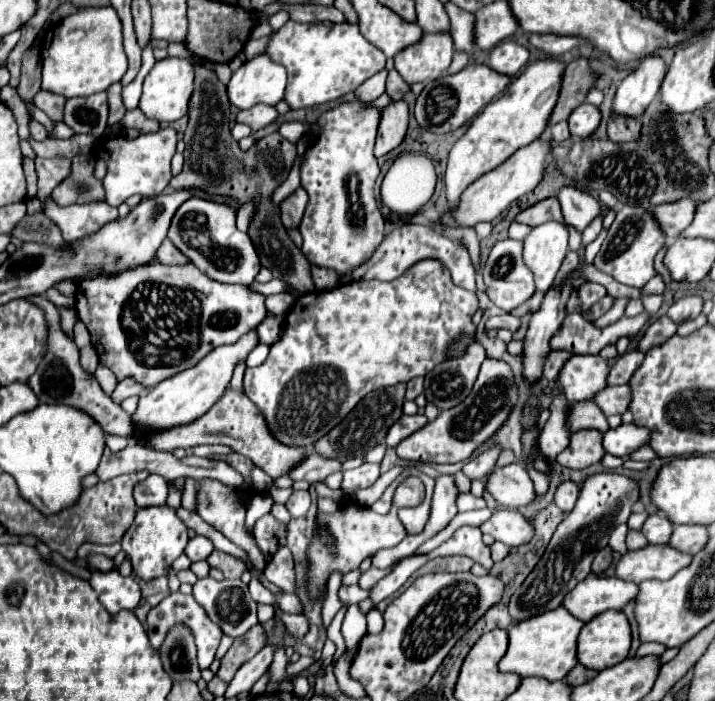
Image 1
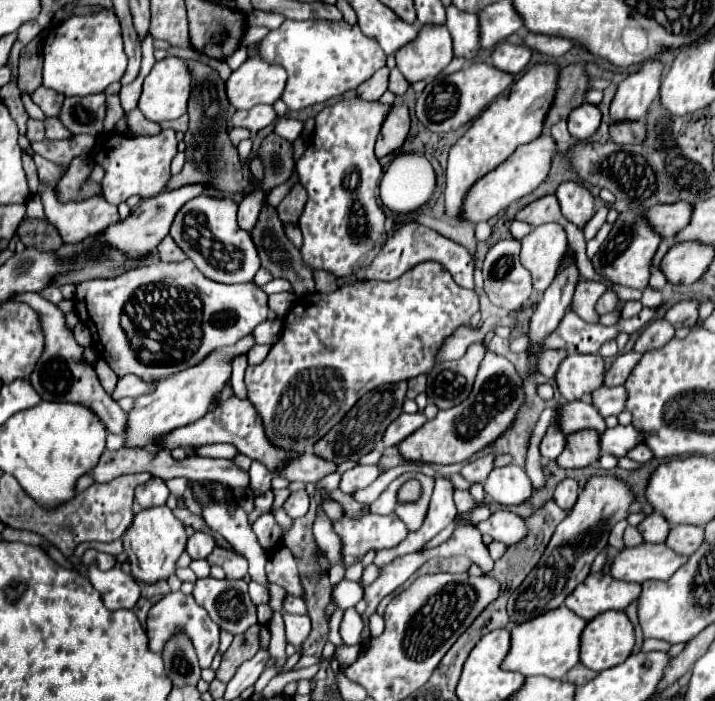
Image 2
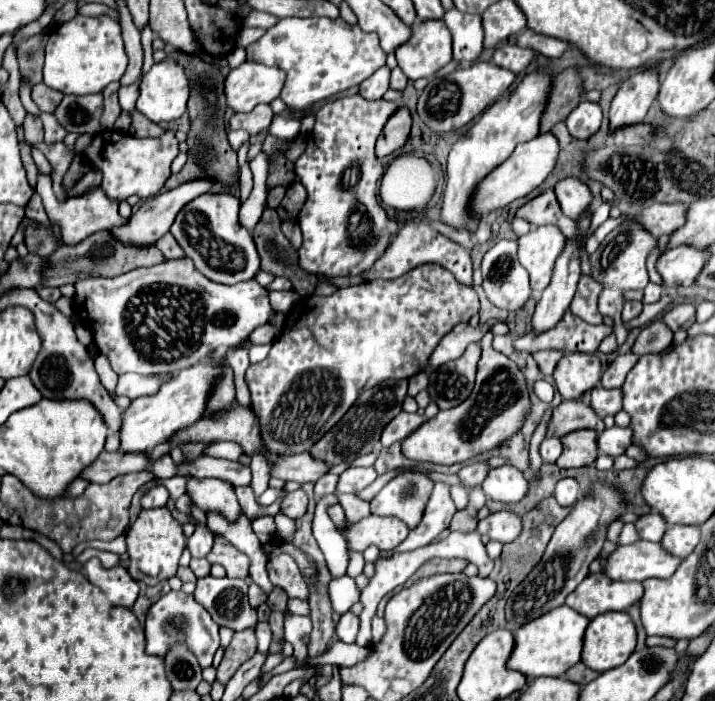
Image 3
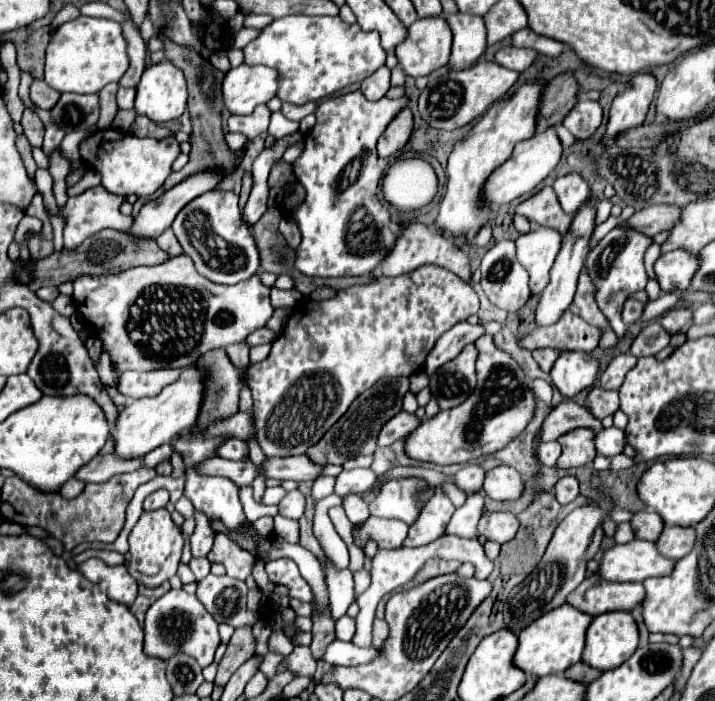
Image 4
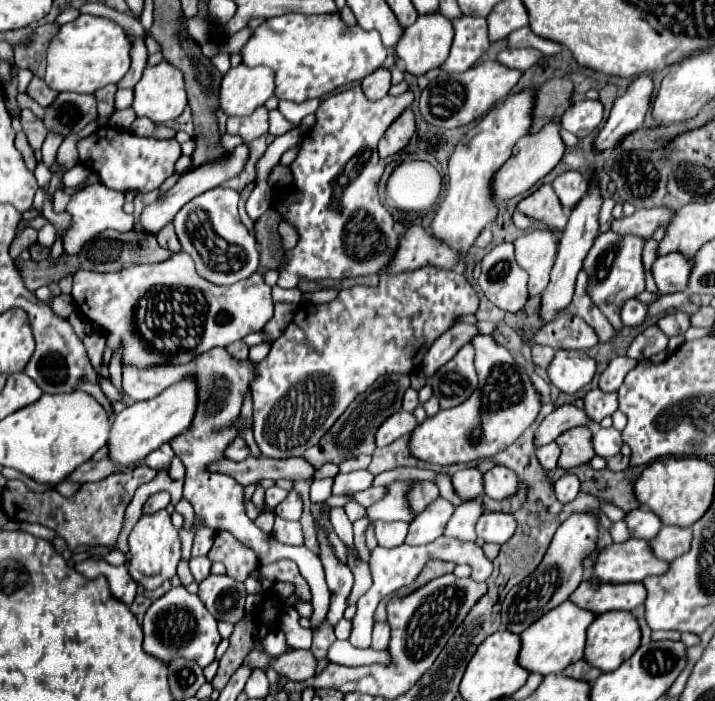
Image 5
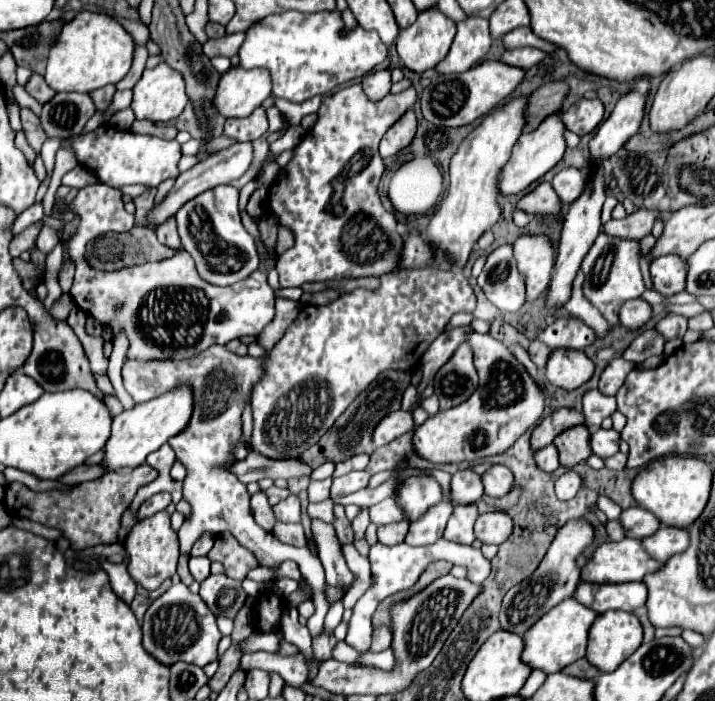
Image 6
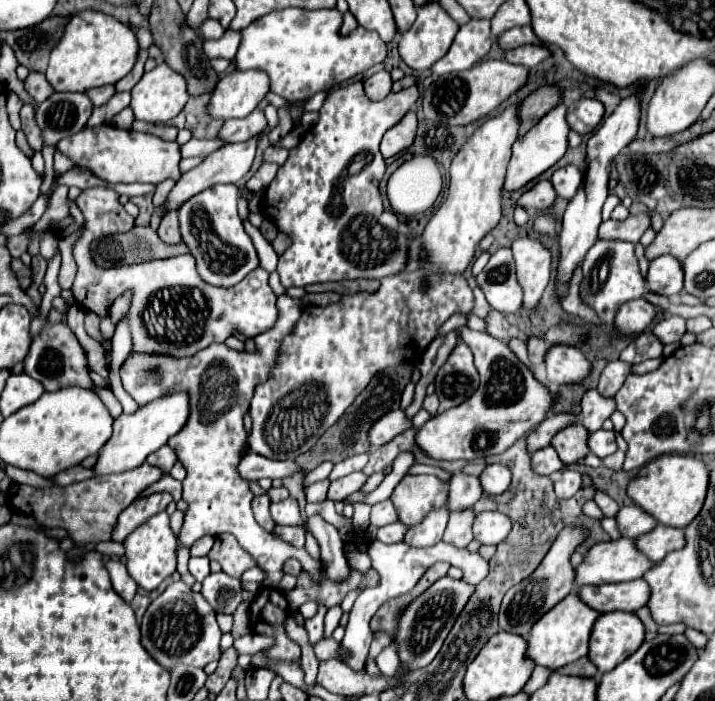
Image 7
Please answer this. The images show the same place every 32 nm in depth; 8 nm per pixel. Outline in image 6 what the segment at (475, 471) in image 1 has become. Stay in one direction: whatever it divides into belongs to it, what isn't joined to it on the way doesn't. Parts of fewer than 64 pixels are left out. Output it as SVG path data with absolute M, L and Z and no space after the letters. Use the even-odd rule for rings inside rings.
M470 470L456 472L452 476L452 482L450 482L450 494L452 494L452 504L454 506L476 504L484 494L480 476L470 472Z

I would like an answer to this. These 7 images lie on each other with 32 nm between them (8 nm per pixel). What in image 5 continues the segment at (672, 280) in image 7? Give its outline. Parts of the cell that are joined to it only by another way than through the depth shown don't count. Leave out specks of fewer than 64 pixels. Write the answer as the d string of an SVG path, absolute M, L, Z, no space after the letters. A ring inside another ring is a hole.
M672 252L666 256L658 256L652 264L652 276L656 280L660 294L674 294L686 290L688 274L690 274L692 262L690 258Z

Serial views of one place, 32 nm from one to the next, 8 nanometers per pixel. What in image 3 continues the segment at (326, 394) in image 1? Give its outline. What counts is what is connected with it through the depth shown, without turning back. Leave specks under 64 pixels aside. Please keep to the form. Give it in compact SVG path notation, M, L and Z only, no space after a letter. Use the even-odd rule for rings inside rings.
M422 264L396 280L370 280L336 290L332 296L302 298L290 312L282 334L260 364L250 364L246 384L252 394L252 410L260 422L262 444L268 454L290 456L312 448L354 404L360 392L382 380L410 378L428 368L428 358L440 338L456 324L478 314L480 302L472 286L460 284L446 268Z

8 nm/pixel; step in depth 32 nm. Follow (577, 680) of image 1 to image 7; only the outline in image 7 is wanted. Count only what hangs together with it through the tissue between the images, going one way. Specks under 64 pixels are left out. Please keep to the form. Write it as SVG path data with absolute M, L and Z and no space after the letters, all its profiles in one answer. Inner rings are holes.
M588 656L564 666L564 668L558 668L560 674L572 674L572 676L590 676L590 678L596 678L598 676L598 670L596 666L590 662Z

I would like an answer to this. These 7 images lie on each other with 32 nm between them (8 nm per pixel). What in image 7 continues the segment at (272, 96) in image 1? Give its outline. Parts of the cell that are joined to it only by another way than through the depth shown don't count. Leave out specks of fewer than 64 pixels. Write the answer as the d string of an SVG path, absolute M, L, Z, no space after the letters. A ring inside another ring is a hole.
M234 70L232 74L218 80L206 106L206 112L208 116L220 120L246 118L266 96L268 90L268 76L264 76L264 72Z

